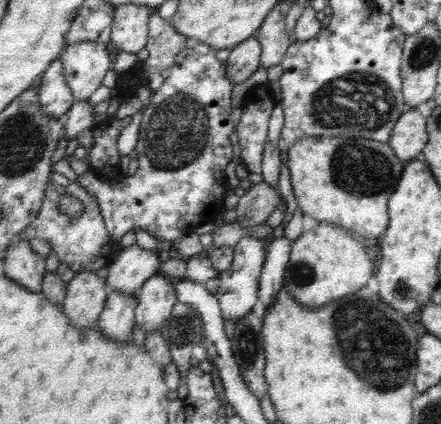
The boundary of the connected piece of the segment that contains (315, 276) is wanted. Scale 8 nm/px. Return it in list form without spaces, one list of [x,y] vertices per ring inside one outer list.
[[[328,222],[303,232],[293,243],[291,265],[286,275],[286,290],[309,309],[327,307],[337,299],[345,299],[367,286],[373,276],[373,264],[365,248],[351,238],[344,227]]]

